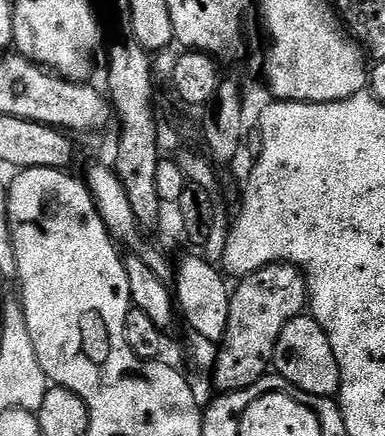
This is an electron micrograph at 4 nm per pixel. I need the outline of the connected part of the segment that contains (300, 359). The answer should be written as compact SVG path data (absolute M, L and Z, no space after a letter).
M301 314L286 322L276 343L272 364L275 375L290 382L305 397L335 397L340 391L338 358L334 358L334 350L330 350L330 338L326 338L322 326L318 326L318 322L311 315Z

